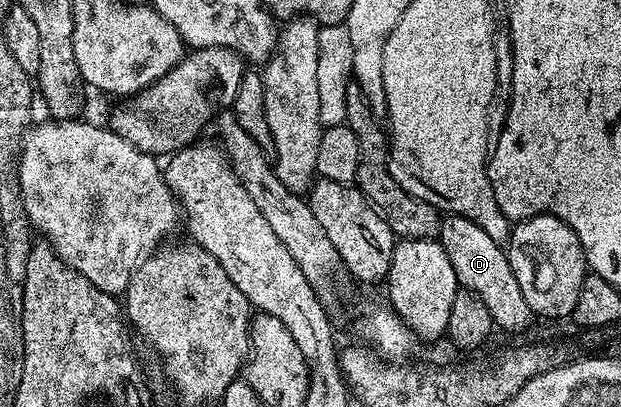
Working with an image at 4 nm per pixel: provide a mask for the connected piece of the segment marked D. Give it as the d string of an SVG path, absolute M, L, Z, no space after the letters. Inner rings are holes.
M456 214L446 215L439 223L437 241L445 248L449 264L453 264L460 287L481 296L485 308L489 308L492 323L498 329L500 326L503 330L523 330L533 321L529 304L525 304L525 296L521 292L521 284L517 284L517 276L513 276L506 249L494 242L482 228L477 228L473 220L465 220L465 216Z

